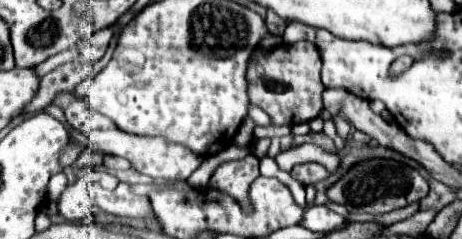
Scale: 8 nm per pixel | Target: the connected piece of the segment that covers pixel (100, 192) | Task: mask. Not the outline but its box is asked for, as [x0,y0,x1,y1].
[93,183,153,219]

